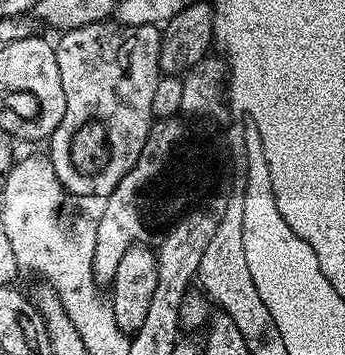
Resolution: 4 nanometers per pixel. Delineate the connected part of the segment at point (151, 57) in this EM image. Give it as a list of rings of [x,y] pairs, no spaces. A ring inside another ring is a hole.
[[[107,19],[92,22],[77,29],[66,30],[55,38],[54,48],[58,59],[58,72],[62,74],[62,91],[66,99],[70,99],[70,105],[66,105],[66,115],[62,115],[62,119],[68,119],[68,121],[58,123],[58,127],[51,135],[74,135],[74,139],[78,141],[80,135],[84,133],[72,131],[76,129],[76,121],[78,125],[84,123],[84,127],[88,127],[88,133],[90,133],[88,147],[90,143],[96,145],[94,155],[100,161],[98,165],[102,165],[100,179],[88,183],[88,189],[90,185],[94,185],[96,199],[107,198],[108,194],[114,191],[114,187],[118,187],[118,183],[134,167],[134,161],[141,154],[142,147],[146,143],[146,135],[154,120],[151,111],[154,89],[162,76],[159,67],[160,35],[161,30],[154,25],[128,26],[118,20]]]

